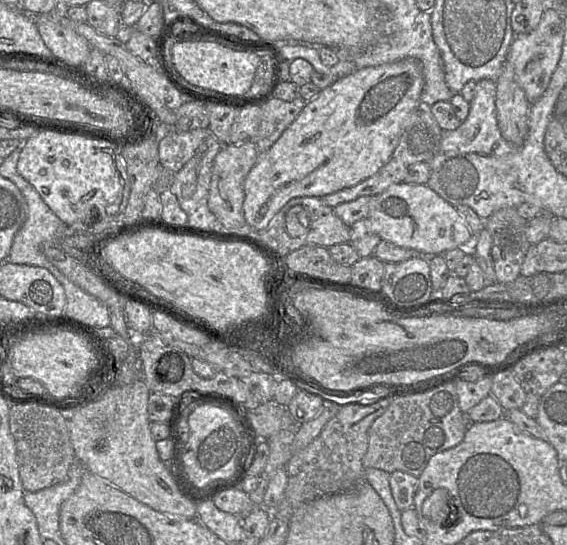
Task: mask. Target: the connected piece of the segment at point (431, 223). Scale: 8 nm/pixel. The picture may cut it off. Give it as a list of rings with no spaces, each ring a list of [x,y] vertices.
[[[401,182],[371,196],[368,220],[371,230],[381,240],[414,250],[424,257],[444,255],[457,247],[469,248],[473,242],[473,235],[465,219],[427,184]]]

